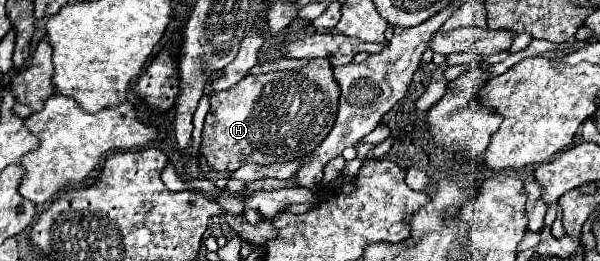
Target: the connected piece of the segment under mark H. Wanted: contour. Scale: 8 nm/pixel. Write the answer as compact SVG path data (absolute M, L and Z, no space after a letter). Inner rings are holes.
M310 60L300 70L280 70L260 76L246 76L236 86L212 92L210 110L206 114L204 132L202 132L202 148L200 154L206 158L208 166L216 172L234 172L234 168L242 164L276 164L290 162L308 156L316 150L316 146L328 136L334 126L338 112L338 96L340 86L334 78L332 64L328 60Z

